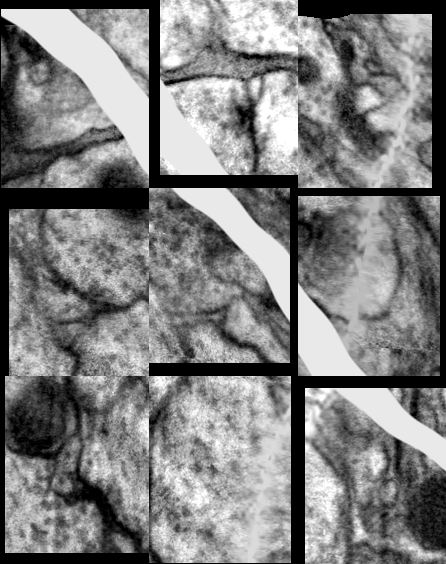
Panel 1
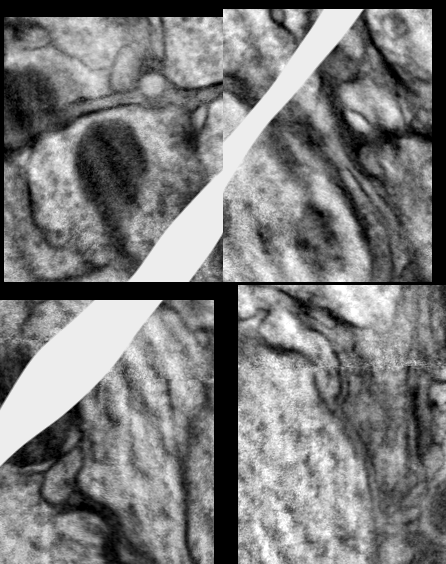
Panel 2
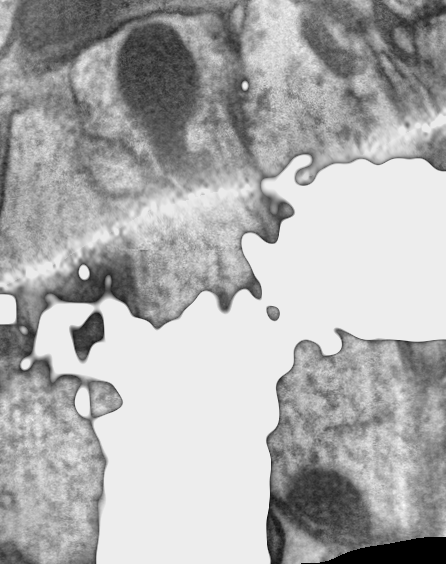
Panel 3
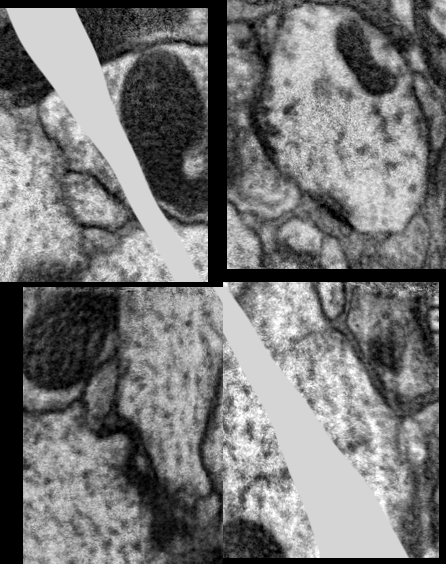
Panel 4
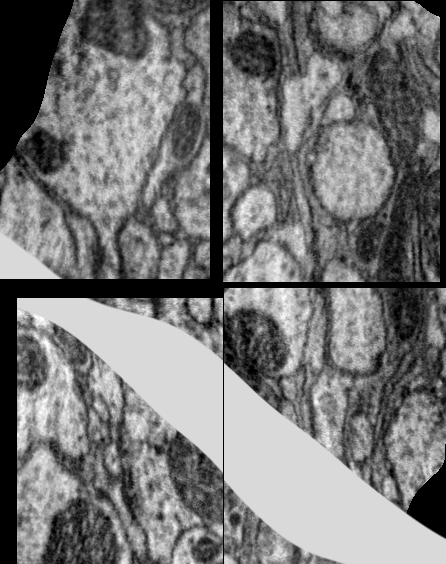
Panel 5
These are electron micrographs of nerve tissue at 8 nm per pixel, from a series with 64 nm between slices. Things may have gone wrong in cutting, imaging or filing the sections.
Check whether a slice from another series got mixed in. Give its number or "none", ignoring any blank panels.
5

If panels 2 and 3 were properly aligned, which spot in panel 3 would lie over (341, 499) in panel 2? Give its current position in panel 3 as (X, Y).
(377, 382)

